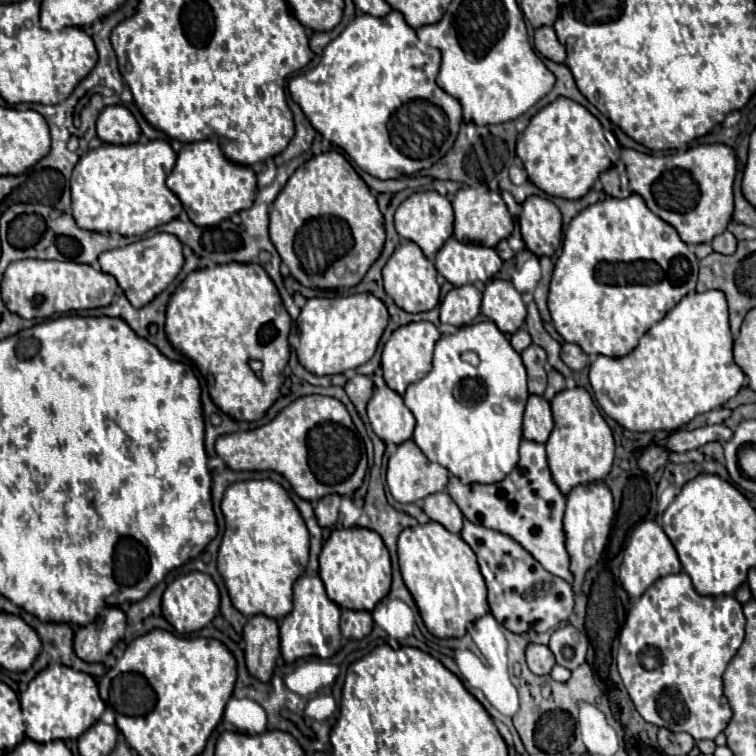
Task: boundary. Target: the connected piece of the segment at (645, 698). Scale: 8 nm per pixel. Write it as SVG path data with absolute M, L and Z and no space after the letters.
M685 572L659 578L629 610L619 634L619 674L637 712L655 726L687 732L695 740L713 740L731 720L731 708L723 694L723 672L745 638L745 616L733 596L699 596Z

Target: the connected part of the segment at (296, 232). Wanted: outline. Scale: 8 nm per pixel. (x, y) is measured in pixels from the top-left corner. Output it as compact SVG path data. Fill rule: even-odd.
M339 152L319 154L293 172L293 176L287 180L285 188L271 206L269 234L291 276L307 288L321 288L321 290L339 290L357 286L371 268L371 264L379 258L385 244L383 214L377 206L377 200L369 192L361 176L355 172L355 168ZM337 260L341 260L347 266L347 274L343 278L333 272L333 264Z

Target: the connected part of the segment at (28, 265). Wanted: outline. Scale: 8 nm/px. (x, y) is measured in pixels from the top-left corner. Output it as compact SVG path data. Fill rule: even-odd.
M19 260L13 262L1 282L1 298L5 306L19 314L21 318L49 318L53 314L63 314L69 310L89 310L109 306L117 290L117 280L111 274L95 270L85 264L77 264L75 260ZM41 294L45 298L41 308L31 306L31 298Z

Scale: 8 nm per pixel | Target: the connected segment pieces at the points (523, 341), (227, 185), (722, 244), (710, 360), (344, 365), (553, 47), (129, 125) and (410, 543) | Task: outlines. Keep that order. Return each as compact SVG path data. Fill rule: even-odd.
M521 328L521 330L517 330L513 336L511 336L511 346L521 354L529 344L531 344L531 336L529 336L529 332L525 330L525 328Z
M201 140L181 148L175 168L167 178L167 186L181 200L189 220L195 226L207 228L231 218L235 212L251 208L257 192L257 178L251 168L229 162L215 142Z
M725 230L723 234L719 234L719 236L713 238L711 246L713 246L713 250L719 252L719 254L733 254L733 252L735 252L735 246L737 246L737 240L735 240L735 236L733 236L731 232Z
M707 290L703 294L687 294L667 316L641 336L637 348L623 358L595 356L589 370L589 382L603 412L633 432L677 430L687 426L697 414L723 406L743 386L745 374L733 360L733 338L729 330L729 314L725 294Z
M353 294L337 298L311 298L301 308L297 318L299 348L297 356L305 370L315 376L343 374L369 362L377 350L377 344L387 328L387 308L373 294Z
M541 26L535 30L535 48L553 62L565 62L565 46L557 40L555 30L551 26Z
M107 106L97 120L97 136L107 144L133 144L141 138L141 128L125 106Z
M437 522L407 528L397 542L399 566L405 586L415 598L427 630L437 638L463 638L467 624L489 614L487 586L479 572L477 556L469 544Z

